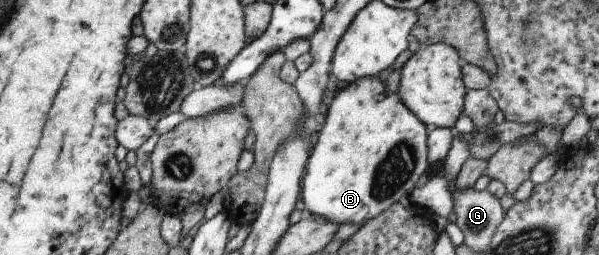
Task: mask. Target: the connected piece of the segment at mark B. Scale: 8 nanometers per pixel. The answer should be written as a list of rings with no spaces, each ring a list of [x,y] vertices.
[[[378,75],[361,77],[346,84],[345,87],[336,91],[332,97],[328,111],[326,111],[324,124],[316,134],[316,137],[314,137],[310,153],[307,155],[307,162],[305,163],[303,177],[301,178],[302,191],[300,191],[300,196],[305,207],[304,212],[332,220],[338,225],[345,224],[346,222],[360,225],[366,223],[370,218],[383,212],[393,203],[398,202],[402,196],[411,192],[417,185],[416,181],[420,179],[420,176],[428,171],[426,136],[427,128],[425,125],[403,104],[403,101],[400,101],[397,92],[388,92],[386,90],[386,84],[378,78]]]

